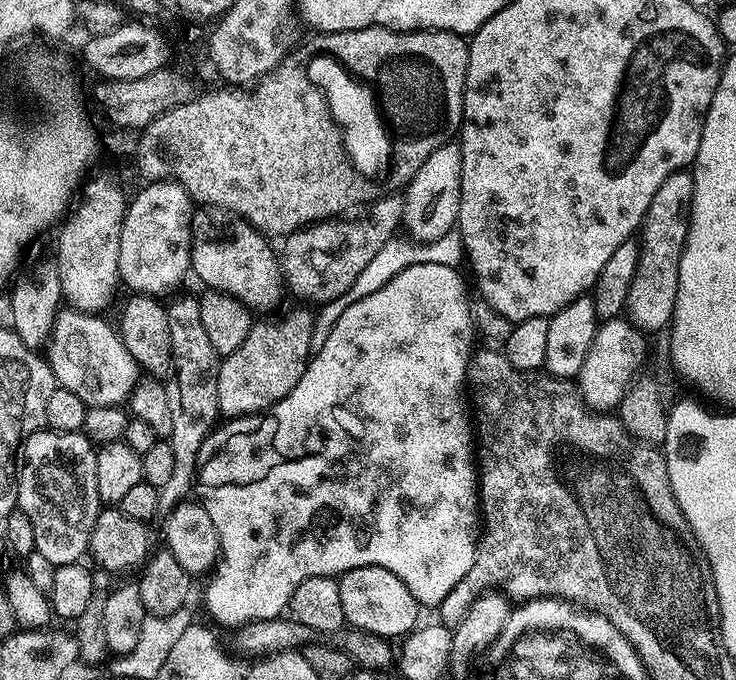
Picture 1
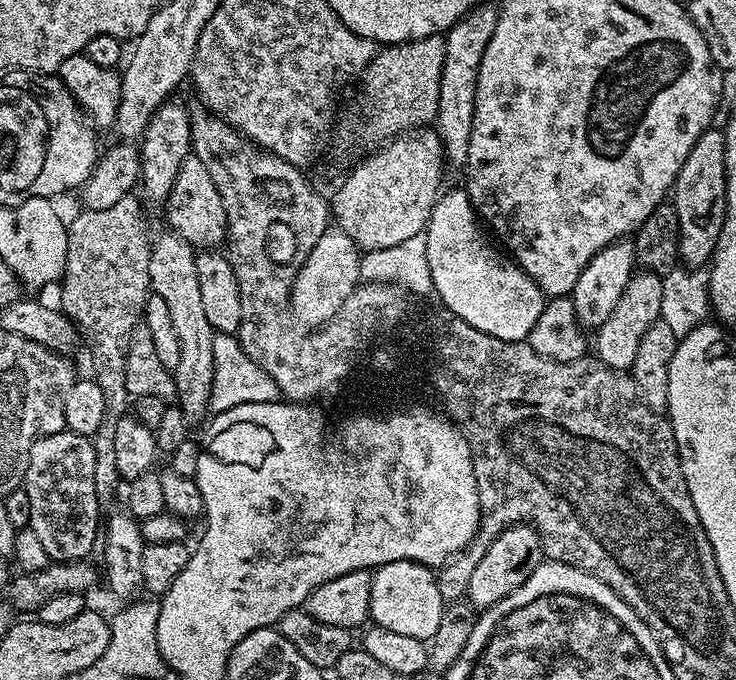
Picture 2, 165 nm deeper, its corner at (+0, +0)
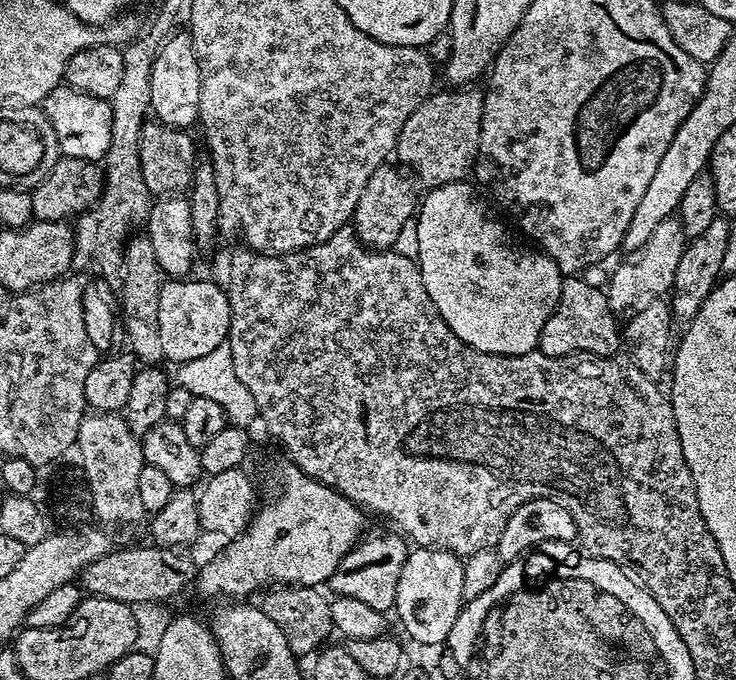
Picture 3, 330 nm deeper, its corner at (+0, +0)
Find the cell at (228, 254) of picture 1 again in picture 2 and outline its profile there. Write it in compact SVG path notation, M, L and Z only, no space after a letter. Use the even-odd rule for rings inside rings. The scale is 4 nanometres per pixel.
M189 154L180 167L179 174L172 191L166 197L168 203L167 227L176 235L191 244L196 250L212 250L225 243L228 235L228 218L218 194L218 186L214 186L214 178L206 166L195 156Z

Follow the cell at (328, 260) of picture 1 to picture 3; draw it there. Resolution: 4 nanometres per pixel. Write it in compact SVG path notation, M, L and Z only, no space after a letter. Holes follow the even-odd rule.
M456 86L452 92L433 91L432 95L422 101L418 110L406 118L406 126L396 139L394 156L401 160L401 165L407 166L415 175L420 175L419 183L425 184L425 189L441 188L444 184L458 184L465 179L464 176L473 171L476 156L480 152L480 131L482 130L482 114L484 113L484 92L476 86Z

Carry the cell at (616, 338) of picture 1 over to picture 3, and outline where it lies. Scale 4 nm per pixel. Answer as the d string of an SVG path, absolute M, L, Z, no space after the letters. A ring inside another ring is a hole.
M669 218L658 222L654 234L643 246L631 249L627 253L624 264L620 264L612 272L612 281L606 284L608 304L617 314L631 314L646 304L667 297L672 290L674 274L678 270L678 262L684 253L686 237L679 219Z

